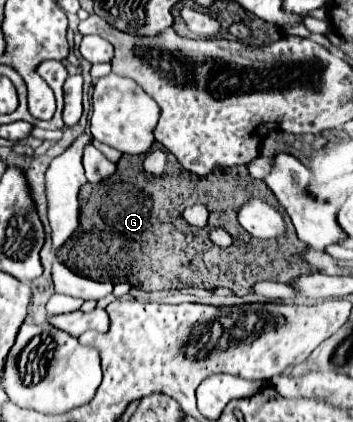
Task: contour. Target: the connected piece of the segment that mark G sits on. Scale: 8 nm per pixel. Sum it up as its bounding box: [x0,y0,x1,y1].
[57,155,307,295]

